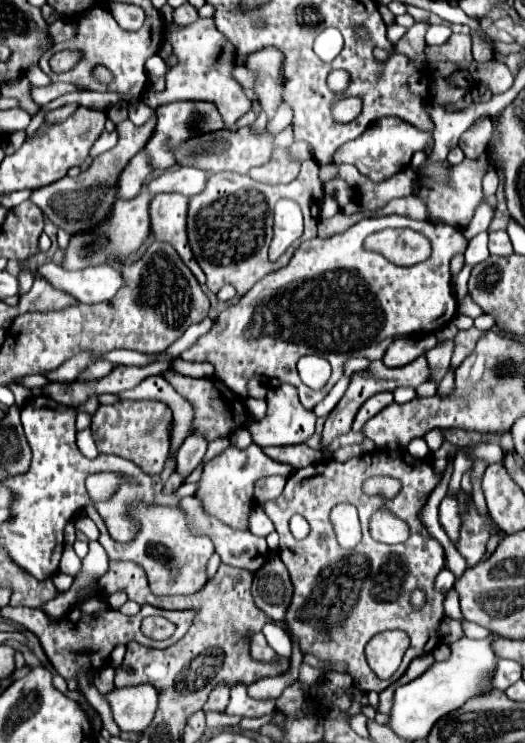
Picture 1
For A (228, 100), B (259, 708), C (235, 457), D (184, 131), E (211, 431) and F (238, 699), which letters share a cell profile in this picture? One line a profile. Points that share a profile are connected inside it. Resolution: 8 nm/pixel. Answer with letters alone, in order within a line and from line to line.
A
B F
C
D
E

